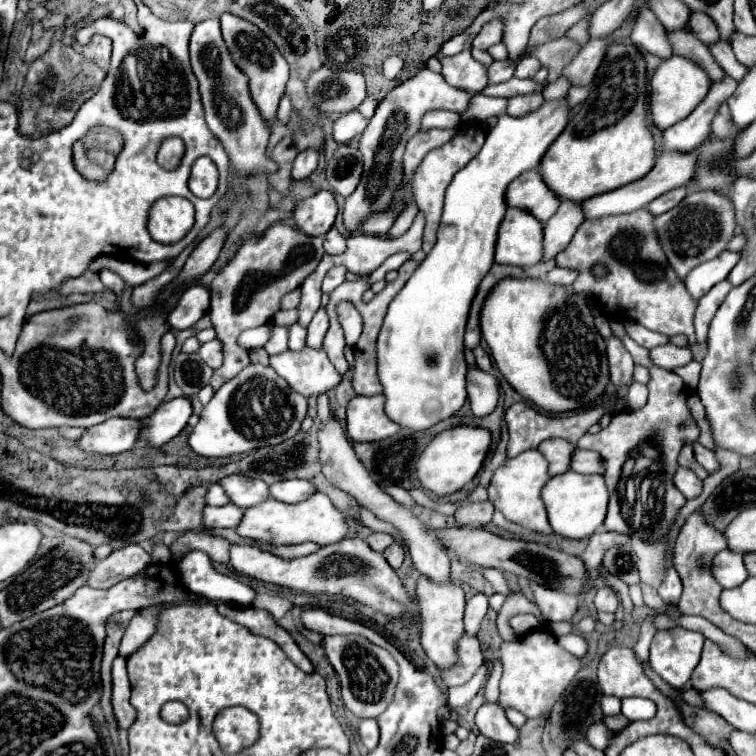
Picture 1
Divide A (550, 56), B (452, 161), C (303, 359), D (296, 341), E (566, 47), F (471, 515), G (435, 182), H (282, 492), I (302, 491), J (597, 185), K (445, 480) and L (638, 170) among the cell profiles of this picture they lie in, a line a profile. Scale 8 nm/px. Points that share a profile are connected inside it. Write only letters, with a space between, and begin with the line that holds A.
A E
B G
C
D
F
H I
J L
K

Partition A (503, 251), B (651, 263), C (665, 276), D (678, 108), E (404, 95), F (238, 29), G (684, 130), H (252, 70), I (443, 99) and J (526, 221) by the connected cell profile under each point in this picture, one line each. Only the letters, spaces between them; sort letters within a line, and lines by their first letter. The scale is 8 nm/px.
A J
B C
D
E I
F H
G

